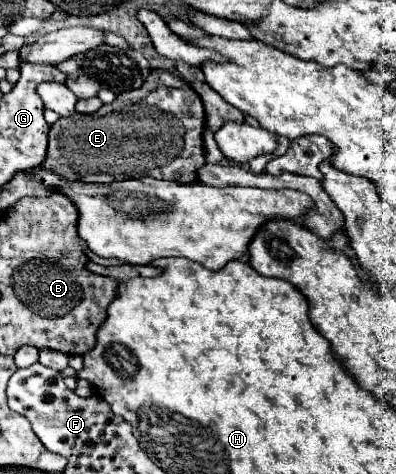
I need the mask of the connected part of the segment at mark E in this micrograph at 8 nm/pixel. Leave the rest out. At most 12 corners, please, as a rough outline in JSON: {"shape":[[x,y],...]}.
{"shape":[[158,87],[50,125],[64,181],[198,181],[202,99]]}

